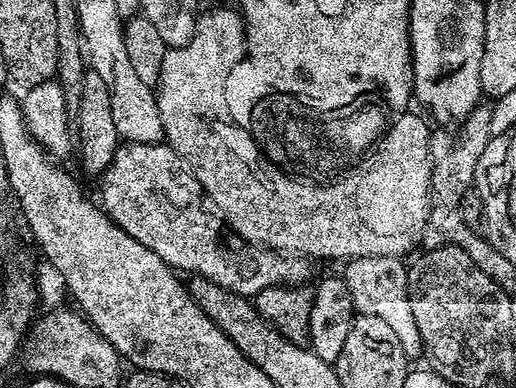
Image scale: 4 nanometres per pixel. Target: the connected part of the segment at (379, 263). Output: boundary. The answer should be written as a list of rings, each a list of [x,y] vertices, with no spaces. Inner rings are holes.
[[[355,256],[344,266],[343,279],[358,313],[378,316],[391,330],[406,350],[422,347],[421,335],[415,322],[411,299],[411,272],[405,269],[405,260],[400,256]]]

